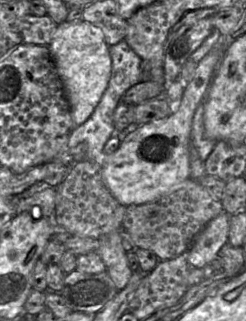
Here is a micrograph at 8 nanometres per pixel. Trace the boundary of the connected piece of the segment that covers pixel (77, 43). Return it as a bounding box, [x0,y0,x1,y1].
[48,20,112,126]

